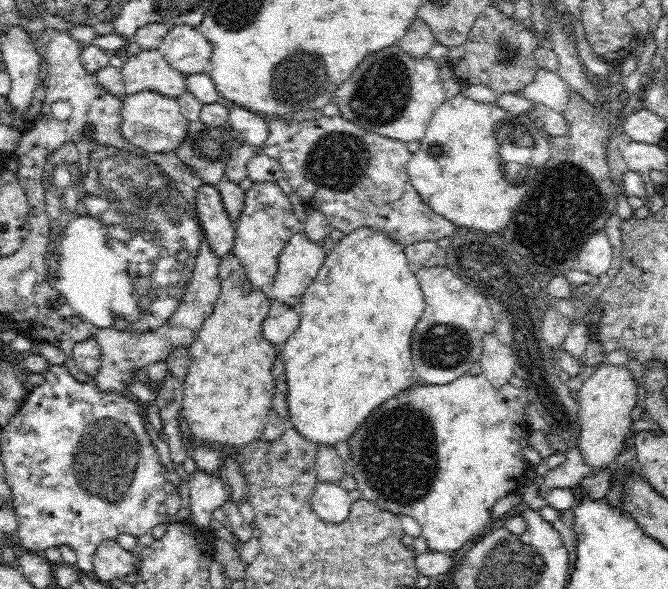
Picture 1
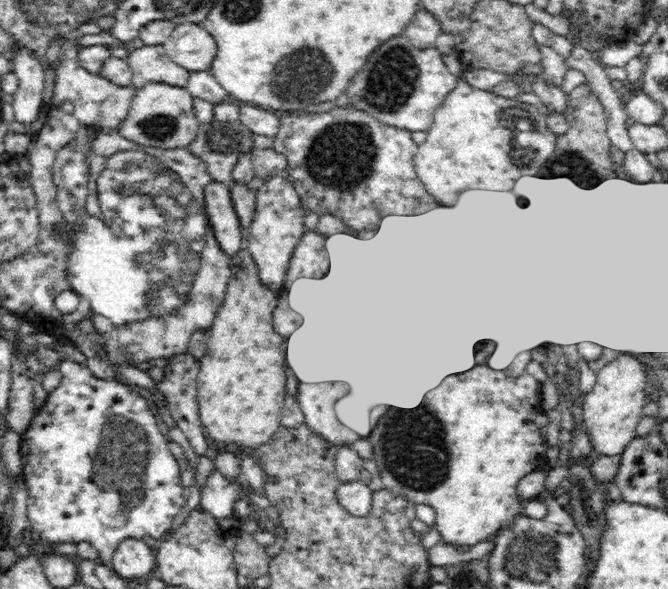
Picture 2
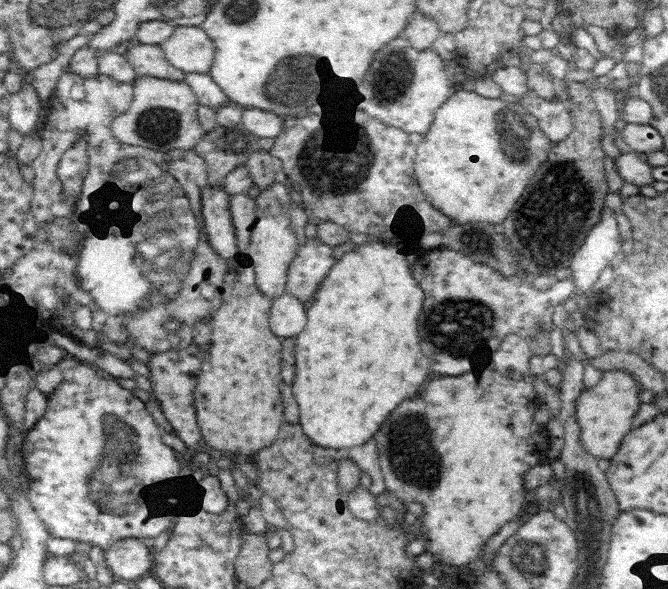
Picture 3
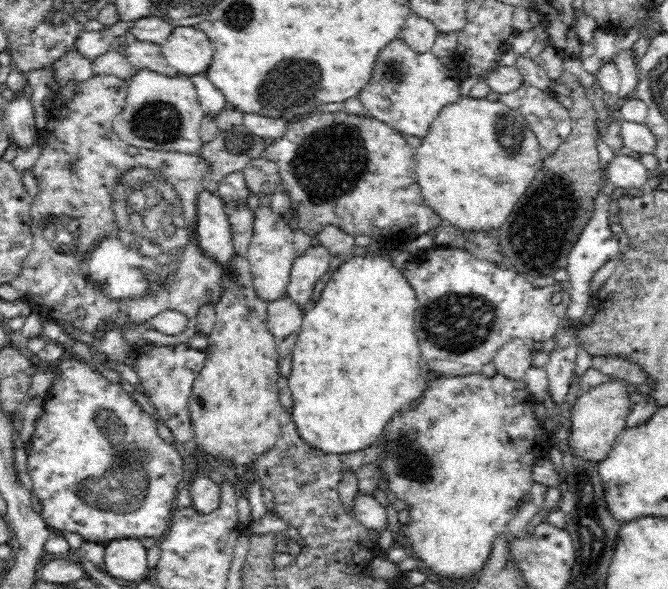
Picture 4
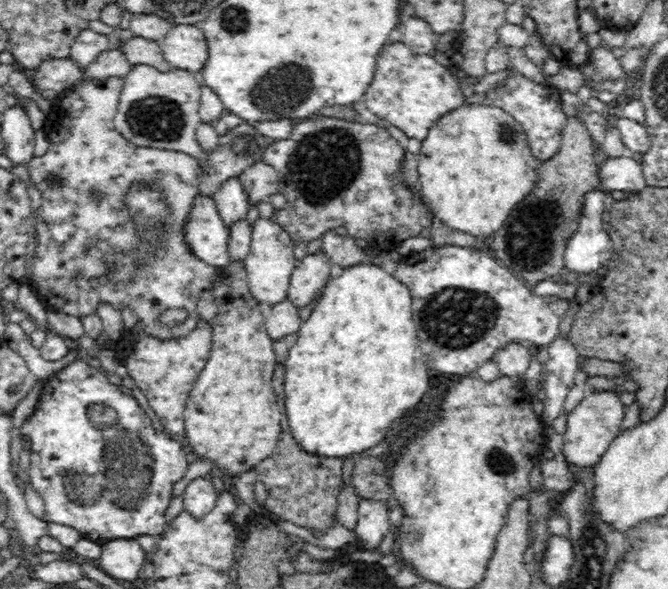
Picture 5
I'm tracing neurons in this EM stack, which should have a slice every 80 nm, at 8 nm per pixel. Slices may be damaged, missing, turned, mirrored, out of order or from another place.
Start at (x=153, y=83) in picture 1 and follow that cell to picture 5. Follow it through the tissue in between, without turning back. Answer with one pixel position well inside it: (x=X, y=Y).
(x=139, y=51)

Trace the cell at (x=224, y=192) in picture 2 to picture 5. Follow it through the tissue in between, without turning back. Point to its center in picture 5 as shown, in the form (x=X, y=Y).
(x=206, y=234)

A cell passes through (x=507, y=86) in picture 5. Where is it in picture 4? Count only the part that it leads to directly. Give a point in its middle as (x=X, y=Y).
(x=550, y=122)

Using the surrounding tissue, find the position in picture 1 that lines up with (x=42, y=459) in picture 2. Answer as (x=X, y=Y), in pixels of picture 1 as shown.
(x=23, y=460)

